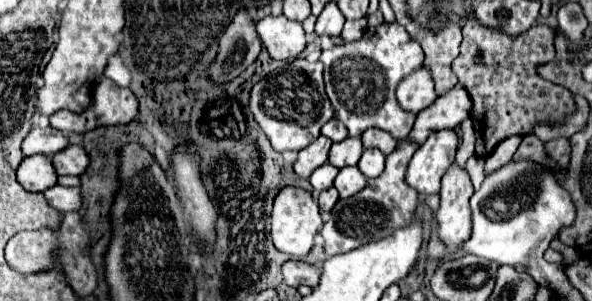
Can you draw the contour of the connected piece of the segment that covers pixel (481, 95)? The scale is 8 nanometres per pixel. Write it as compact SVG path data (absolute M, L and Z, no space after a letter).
M470 19L464 25L464 41L460 55L454 59L452 69L472 99L470 119L476 127L476 155L488 157L492 149L506 137L532 135L538 123L560 123L576 113L574 95L560 85L554 85L538 75L538 67L552 61L554 29L548 25L534 25L518 37L494 33L478 21Z

